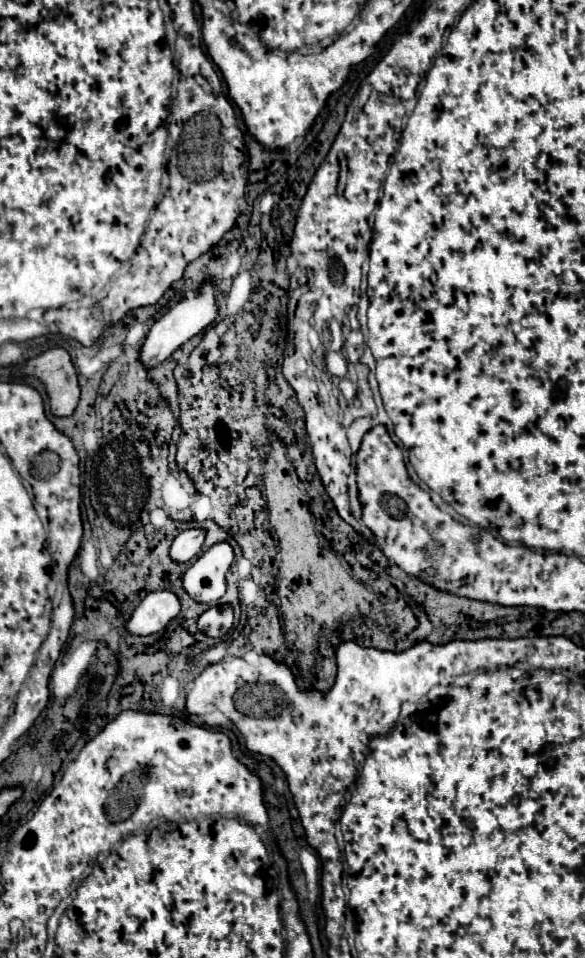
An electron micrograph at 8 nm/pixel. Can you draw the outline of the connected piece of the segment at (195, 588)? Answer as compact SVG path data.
M216 542L210 546L184 574L184 590L204 604L216 604L226 592L226 574L234 562L230 542Z

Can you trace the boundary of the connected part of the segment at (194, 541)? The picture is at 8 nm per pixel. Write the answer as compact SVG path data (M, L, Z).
M188 528L188 530L180 532L174 538L174 542L172 542L170 558L174 562L180 562L180 564L192 560L194 556L200 554L202 544L204 544L204 538L206 538L206 530L204 528Z

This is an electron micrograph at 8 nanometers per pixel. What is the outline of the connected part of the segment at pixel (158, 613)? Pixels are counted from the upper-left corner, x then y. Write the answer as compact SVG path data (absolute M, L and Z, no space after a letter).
M172 590L150 592L132 612L126 628L132 634L148 636L166 628L166 624L180 614L180 598Z

